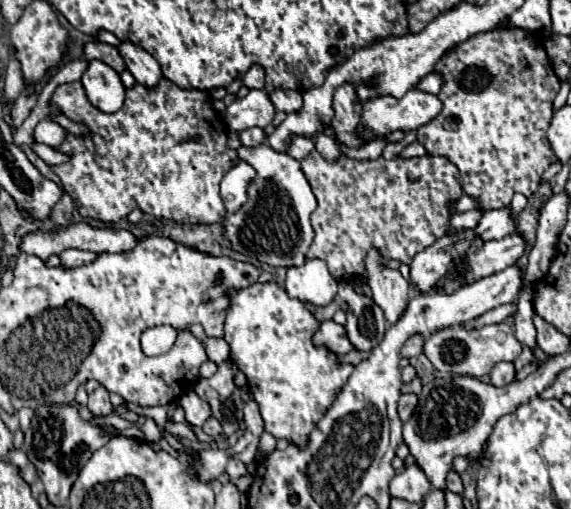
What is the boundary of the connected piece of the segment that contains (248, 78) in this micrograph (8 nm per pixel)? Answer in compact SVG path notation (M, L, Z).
M254 64L254 66L246 72L246 76L244 76L244 84L246 84L248 88L264 90L264 68L258 66L258 64Z

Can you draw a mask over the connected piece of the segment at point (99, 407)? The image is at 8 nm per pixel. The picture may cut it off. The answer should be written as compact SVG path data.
M98 386L90 398L88 398L88 408L92 410L94 416L108 416L112 412L112 404L110 404L110 394L104 386Z

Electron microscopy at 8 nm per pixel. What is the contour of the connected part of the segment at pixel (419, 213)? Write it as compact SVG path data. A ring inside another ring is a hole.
M314 148L300 164L318 200L312 216L316 236L308 258L324 260L338 282L352 282L356 274L364 276L364 260L370 250L378 250L382 260L394 258L410 264L412 256L452 232L450 218L456 212L450 210L450 204L464 196L460 172L444 156L356 160L340 154L336 160L326 160Z

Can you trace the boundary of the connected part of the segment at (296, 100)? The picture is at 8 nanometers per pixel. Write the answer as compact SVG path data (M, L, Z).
M276 88L270 94L270 100L276 108L276 112L300 112L302 110L302 94L298 90L286 90L286 88Z

